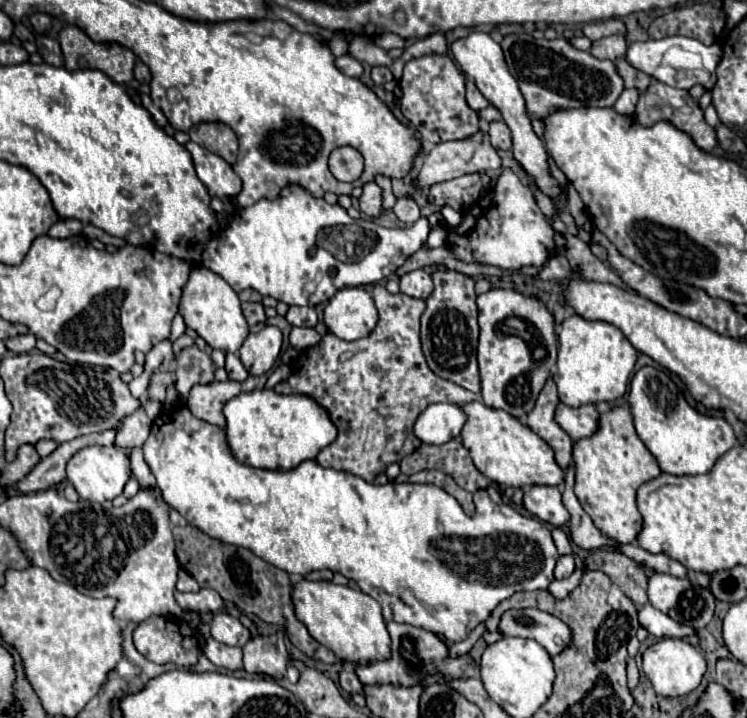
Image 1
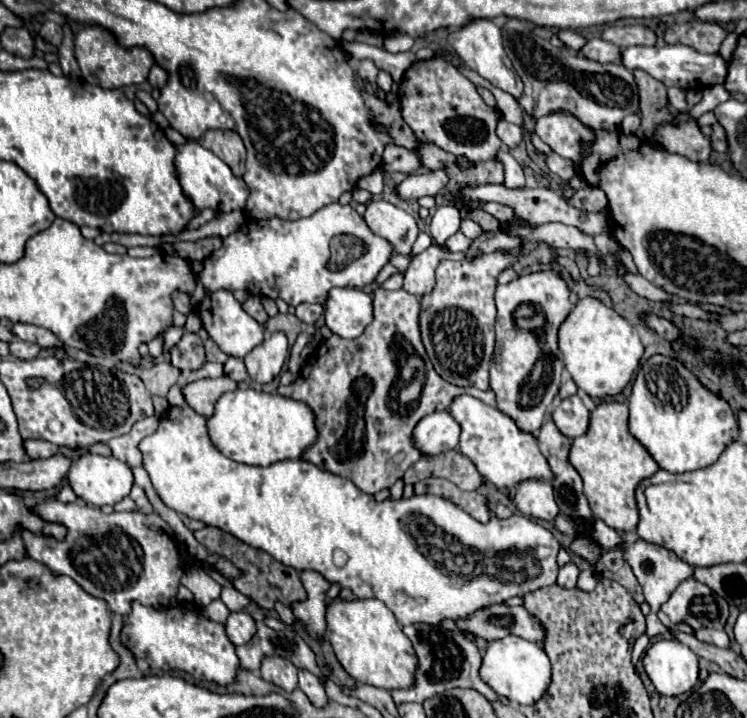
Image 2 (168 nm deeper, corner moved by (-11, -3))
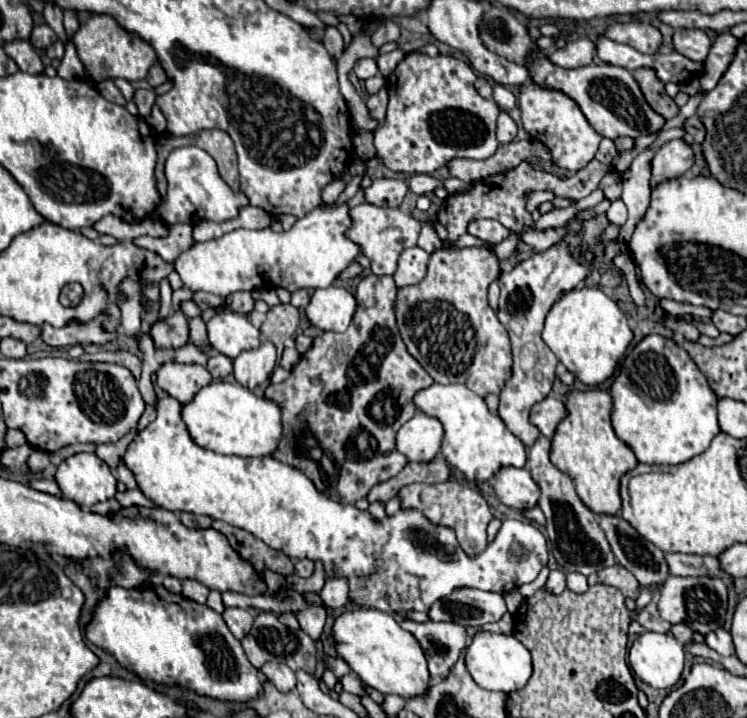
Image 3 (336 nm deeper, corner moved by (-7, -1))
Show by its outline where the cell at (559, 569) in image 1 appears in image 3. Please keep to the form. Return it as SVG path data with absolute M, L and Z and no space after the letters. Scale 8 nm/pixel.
M558 569L556 571L550 571L550 577L546 581L546 591L558 595L564 589L566 589L566 575L562 571L558 571Z

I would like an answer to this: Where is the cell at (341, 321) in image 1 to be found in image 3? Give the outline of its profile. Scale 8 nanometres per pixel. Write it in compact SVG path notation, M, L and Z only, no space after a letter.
M342 287L316 289L306 307L308 321L322 331L346 331L356 311L356 299Z

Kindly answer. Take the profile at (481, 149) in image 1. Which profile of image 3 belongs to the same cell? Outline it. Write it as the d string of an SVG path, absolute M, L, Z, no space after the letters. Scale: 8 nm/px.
M376 179L370 187L364 189L366 203L378 207L398 207L408 191L404 179Z

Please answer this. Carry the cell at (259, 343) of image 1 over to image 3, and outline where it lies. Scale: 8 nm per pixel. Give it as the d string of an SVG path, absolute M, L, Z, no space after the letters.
M264 341L258 349L244 351L234 359L234 377L242 387L254 389L264 383L276 365L276 347Z

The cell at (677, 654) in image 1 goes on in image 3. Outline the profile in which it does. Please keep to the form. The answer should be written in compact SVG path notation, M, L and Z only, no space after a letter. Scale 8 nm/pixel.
M646 631L638 635L628 651L632 673L654 689L674 687L684 669L684 647L664 633Z

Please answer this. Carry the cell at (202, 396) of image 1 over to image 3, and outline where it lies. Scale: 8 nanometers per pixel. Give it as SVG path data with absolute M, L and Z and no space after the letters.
M164 363L156 371L156 383L168 395L172 395L182 405L188 403L204 385L212 383L212 377L202 365L184 365L184 363Z

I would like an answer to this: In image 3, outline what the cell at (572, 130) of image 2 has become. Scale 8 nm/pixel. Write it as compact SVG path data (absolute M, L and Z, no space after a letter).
M528 81L520 85L520 95L518 95L518 107L522 111L522 125L530 137L542 141L552 155L552 161L558 167L564 167L568 171L578 171L586 167L602 141L602 137L590 127L586 121L584 113L580 111L578 103L564 95L562 91L550 89L550 87L540 87L536 81Z

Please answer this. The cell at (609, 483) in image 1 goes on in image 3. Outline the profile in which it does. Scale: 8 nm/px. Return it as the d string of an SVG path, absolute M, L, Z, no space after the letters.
M586 389L586 391L568 391L564 405L568 407L568 415L558 423L556 435L550 445L550 461L570 475L574 481L576 493L584 501L588 509L594 513L614 515L620 511L620 493L618 483L624 473L638 465L632 449L622 443L610 423L612 397L608 391Z

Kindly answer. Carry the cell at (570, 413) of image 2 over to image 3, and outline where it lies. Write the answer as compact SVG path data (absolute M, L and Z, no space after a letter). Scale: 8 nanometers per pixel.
M546 397L544 401L536 403L530 411L530 423L536 425L540 429L540 433L544 437L552 437L560 419L564 419L566 415L566 407L562 399L554 399L554 397Z

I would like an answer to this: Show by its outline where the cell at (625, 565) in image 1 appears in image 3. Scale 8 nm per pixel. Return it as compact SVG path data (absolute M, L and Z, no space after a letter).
M616 563L614 567L606 567L598 573L592 573L588 577L588 583L590 585L596 585L596 583L612 585L620 589L624 597L632 597L632 599L638 597L638 589L640 589L640 583L636 581L636 577L626 567L620 567L620 563Z

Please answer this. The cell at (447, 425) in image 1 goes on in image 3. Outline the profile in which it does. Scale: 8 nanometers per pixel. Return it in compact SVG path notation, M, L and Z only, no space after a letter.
M416 413L406 421L396 435L396 449L410 461L428 463L440 451L444 429L438 419L424 413Z

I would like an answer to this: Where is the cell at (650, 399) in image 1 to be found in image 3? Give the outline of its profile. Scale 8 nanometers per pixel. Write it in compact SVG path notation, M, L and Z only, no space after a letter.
M646 335L624 357L618 375L610 387L612 395L612 427L620 441L624 441L636 455L638 463L648 465L678 465L704 453L710 441L720 433L718 427L718 397L708 387L706 377L698 371L688 353L672 339L660 335Z

